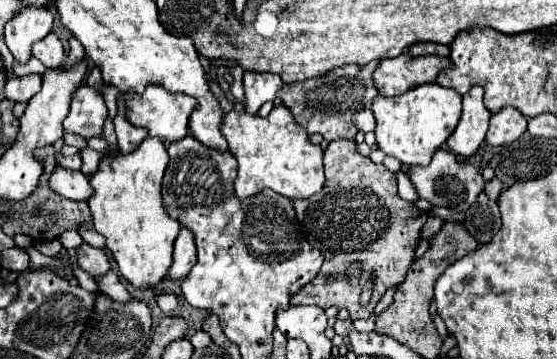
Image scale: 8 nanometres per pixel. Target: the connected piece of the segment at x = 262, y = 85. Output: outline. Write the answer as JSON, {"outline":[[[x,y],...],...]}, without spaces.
{"outline":[[[245,72],[243,86],[245,86],[245,110],[249,114],[255,114],[265,102],[275,100],[283,82],[277,74]]]}

